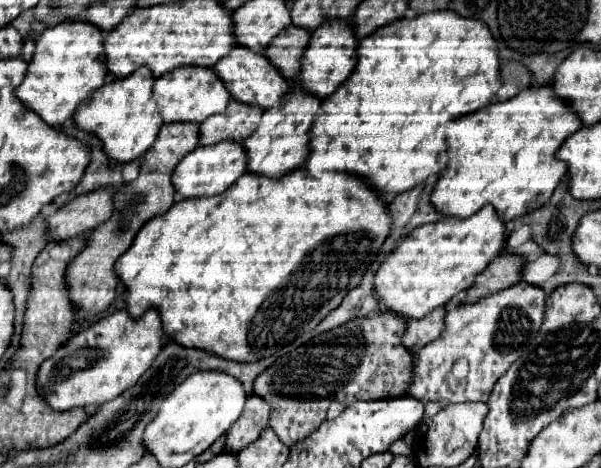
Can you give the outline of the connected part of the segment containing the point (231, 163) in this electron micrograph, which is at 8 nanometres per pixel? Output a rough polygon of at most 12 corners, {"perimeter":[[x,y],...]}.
{"perimeter":[[241,143],[197,147],[175,167],[183,199],[223,193],[245,173]]}

